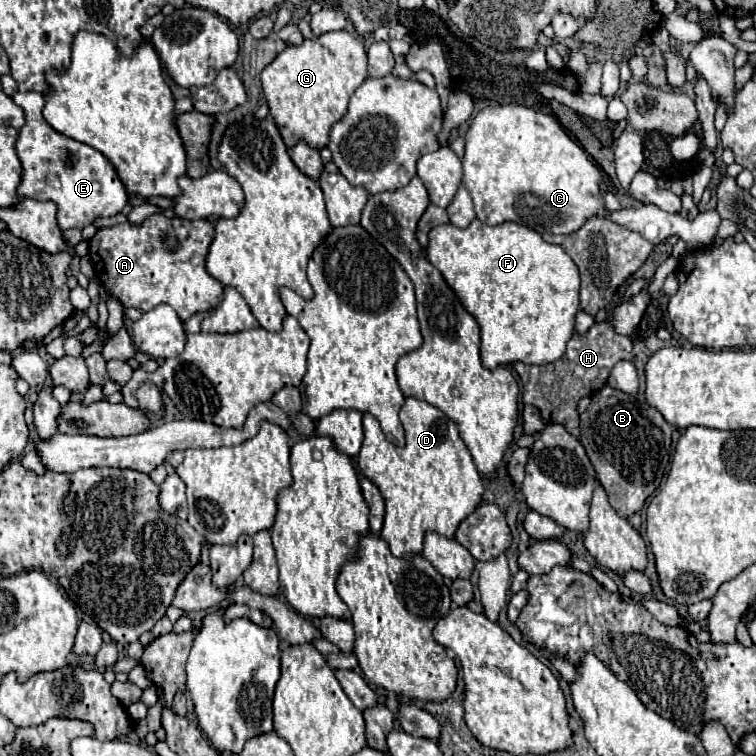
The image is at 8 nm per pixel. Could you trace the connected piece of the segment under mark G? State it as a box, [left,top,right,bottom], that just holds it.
[261,30,367,148]

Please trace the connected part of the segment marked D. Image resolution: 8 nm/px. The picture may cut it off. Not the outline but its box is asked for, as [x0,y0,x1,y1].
[357,398,483,558]

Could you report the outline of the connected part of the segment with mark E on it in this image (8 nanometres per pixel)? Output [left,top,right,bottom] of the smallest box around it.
[11,92,129,230]

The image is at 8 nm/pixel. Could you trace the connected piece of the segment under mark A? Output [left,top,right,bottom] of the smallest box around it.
[89,214,223,320]

